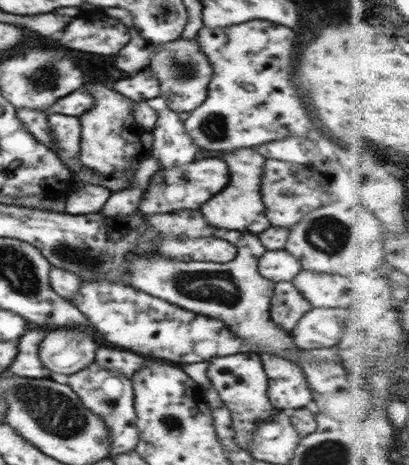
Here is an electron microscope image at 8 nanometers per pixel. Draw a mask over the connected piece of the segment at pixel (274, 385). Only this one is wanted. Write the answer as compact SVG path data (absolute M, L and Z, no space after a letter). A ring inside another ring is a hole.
M260 353L259 356L268 378L267 396L272 407L287 412L306 408L313 397L301 367L272 353Z

